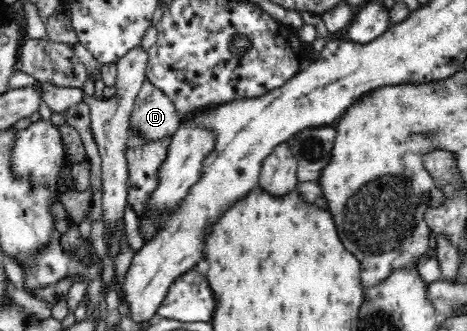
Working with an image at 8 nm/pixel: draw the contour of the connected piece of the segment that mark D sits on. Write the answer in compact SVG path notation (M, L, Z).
M148 79L144 81L130 117L130 127L134 135L142 137L142 141L161 141L171 138L181 125L181 116L168 96L152 85Z

